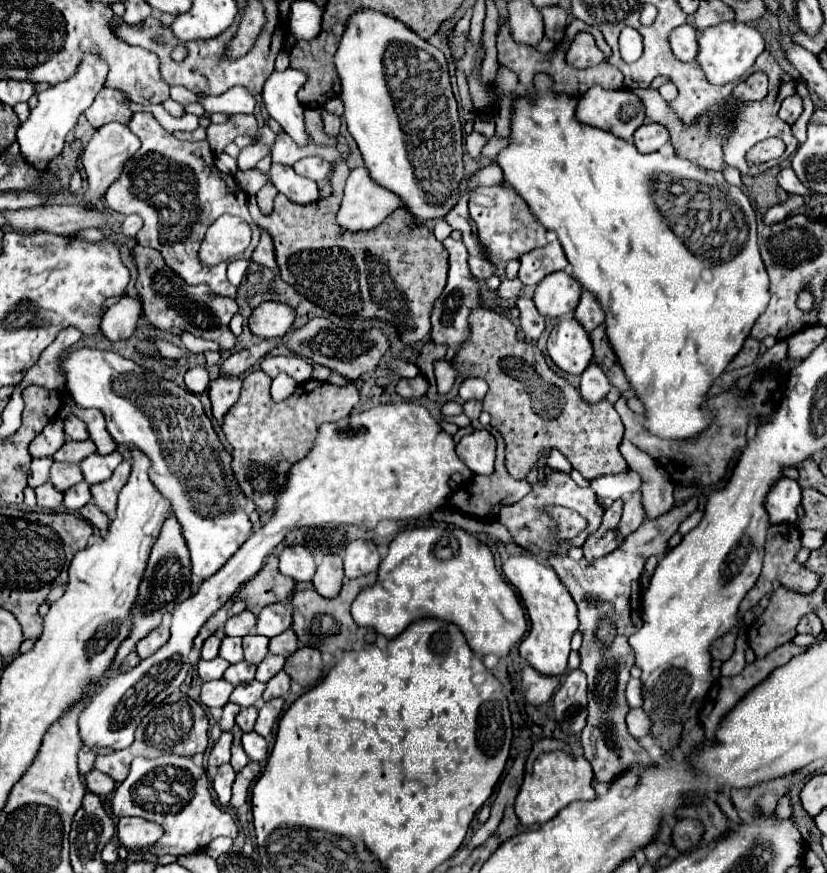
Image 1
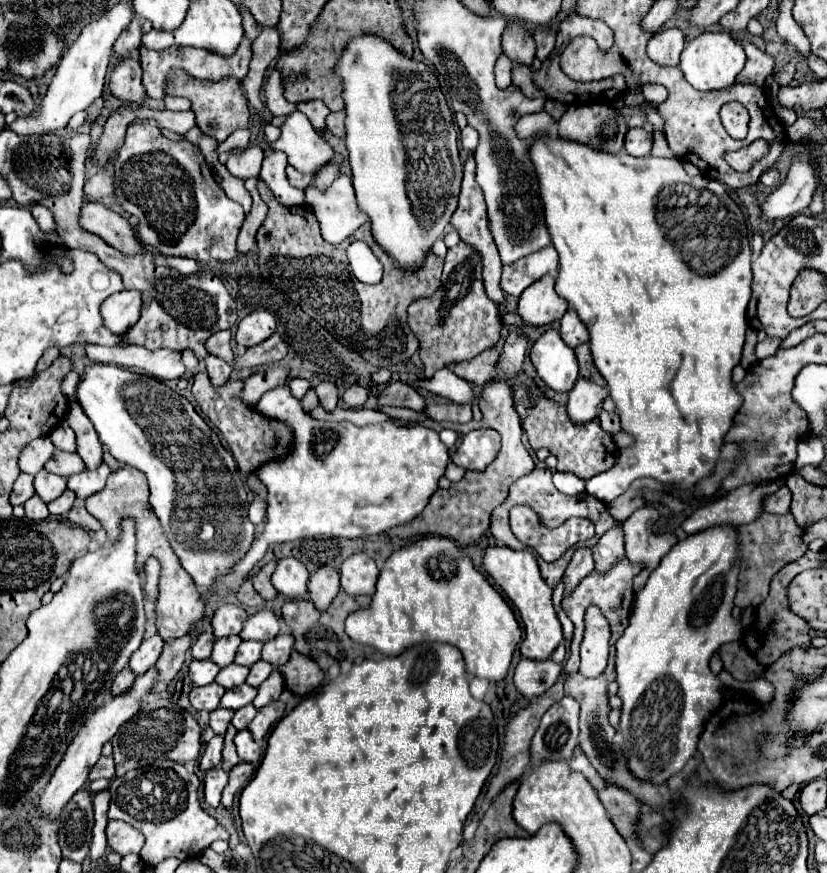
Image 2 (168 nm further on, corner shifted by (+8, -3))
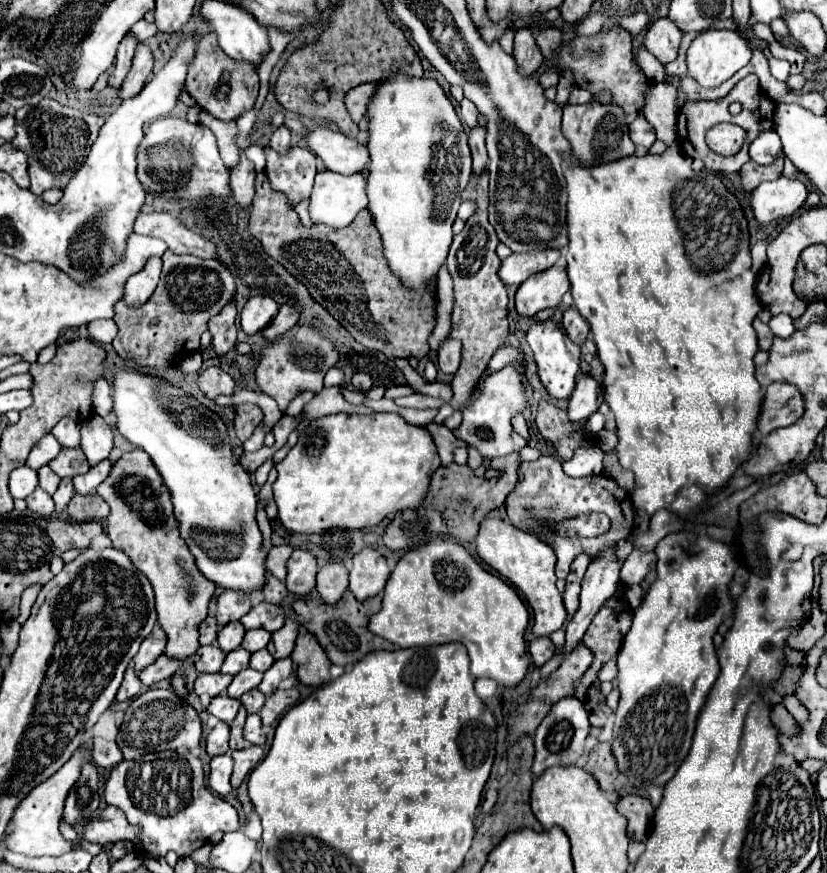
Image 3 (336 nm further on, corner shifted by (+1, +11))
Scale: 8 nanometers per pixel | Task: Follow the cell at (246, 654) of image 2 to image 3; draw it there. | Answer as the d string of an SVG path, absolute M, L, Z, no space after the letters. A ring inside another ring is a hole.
M264 628L248 630L244 640L242 640L242 648L246 648L248 652L256 652L256 650L266 648L268 642L270 642L270 632L268 630L264 630Z

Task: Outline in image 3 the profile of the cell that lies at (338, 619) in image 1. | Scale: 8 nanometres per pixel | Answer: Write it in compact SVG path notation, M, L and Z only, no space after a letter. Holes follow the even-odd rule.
M348 592L338 602L338 606L328 606L320 598L318 600L300 598L300 600L294 602L294 610L300 618L300 624L304 624L304 628L308 632L316 634L316 638L318 638L320 646L326 650L330 662L344 666L344 668L350 668L352 664L356 664L358 660L362 660L370 652L392 650L392 646L386 640L382 640L380 636L376 636L368 630L368 620L370 620L370 616L374 616L380 610L380 600L382 600L382 596L374 596L366 602L358 602L352 596L352 592Z

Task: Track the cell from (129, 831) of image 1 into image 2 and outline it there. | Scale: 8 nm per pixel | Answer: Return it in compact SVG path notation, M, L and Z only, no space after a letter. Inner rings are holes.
M109 820L107 844L117 854L139 854L143 848L143 840L145 840L145 836L137 828L133 828L121 820Z

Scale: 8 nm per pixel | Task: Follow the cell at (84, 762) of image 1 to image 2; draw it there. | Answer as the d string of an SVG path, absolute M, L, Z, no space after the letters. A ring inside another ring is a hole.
M101 756L97 764L89 772L89 780L105 778L112 780L115 777L115 764L112 757Z

